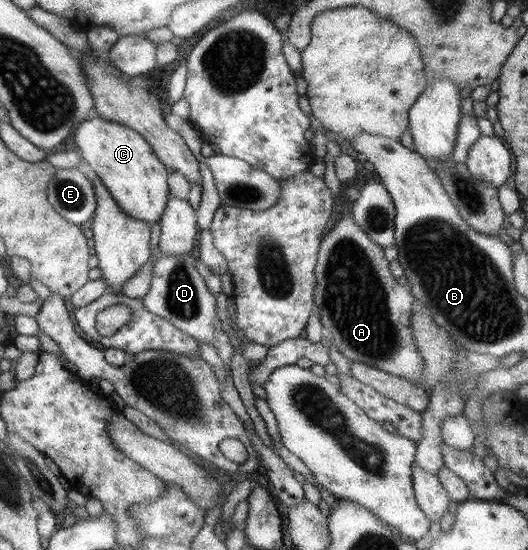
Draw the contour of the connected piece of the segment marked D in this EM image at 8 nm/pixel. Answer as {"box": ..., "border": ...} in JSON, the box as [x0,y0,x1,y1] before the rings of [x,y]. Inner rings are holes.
{"box":[142,255,216,344],"border":[[[189,255],[155,257],[151,266],[151,283],[142,297],[144,309],[171,323],[179,331],[191,336],[195,341],[213,344],[215,331],[213,319],[216,315],[215,297],[209,293],[201,274],[195,269],[195,259]]]}

